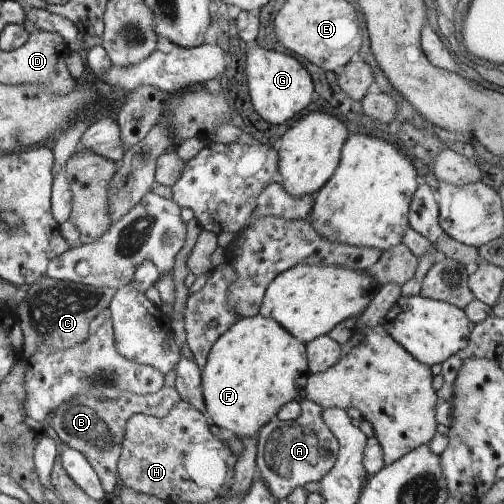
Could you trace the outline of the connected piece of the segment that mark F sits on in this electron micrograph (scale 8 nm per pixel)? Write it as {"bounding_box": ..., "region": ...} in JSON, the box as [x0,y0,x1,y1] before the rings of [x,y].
{"bounding_box":[202,317,308,438],"region":[[[242,317],[211,349],[202,370],[205,414],[217,432],[252,438],[277,417],[288,402],[299,400],[308,383],[306,346],[272,318]]]}

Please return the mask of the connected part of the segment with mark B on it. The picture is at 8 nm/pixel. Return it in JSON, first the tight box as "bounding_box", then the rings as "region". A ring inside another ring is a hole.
{"bounding_box":[50,387,182,494],"region":[[[167,387],[153,394],[125,393],[117,401],[104,401],[104,398],[88,397],[84,394],[82,397],[64,402],[54,412],[50,430],[56,431],[57,437],[70,449],[78,450],[86,456],[106,494],[111,492],[116,494],[116,490],[120,490],[119,463],[123,455],[123,443],[130,419],[136,414],[165,418],[181,400],[182,396],[178,391]]]}

